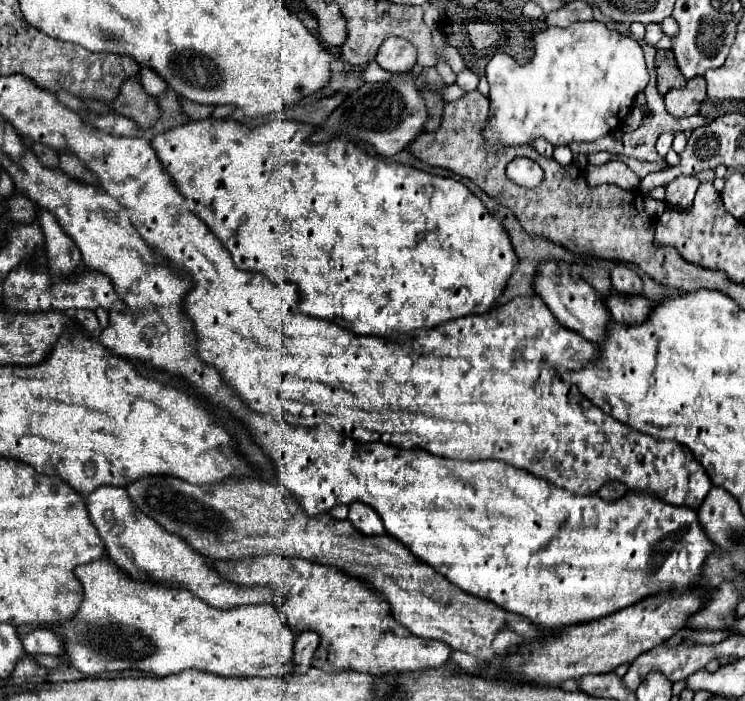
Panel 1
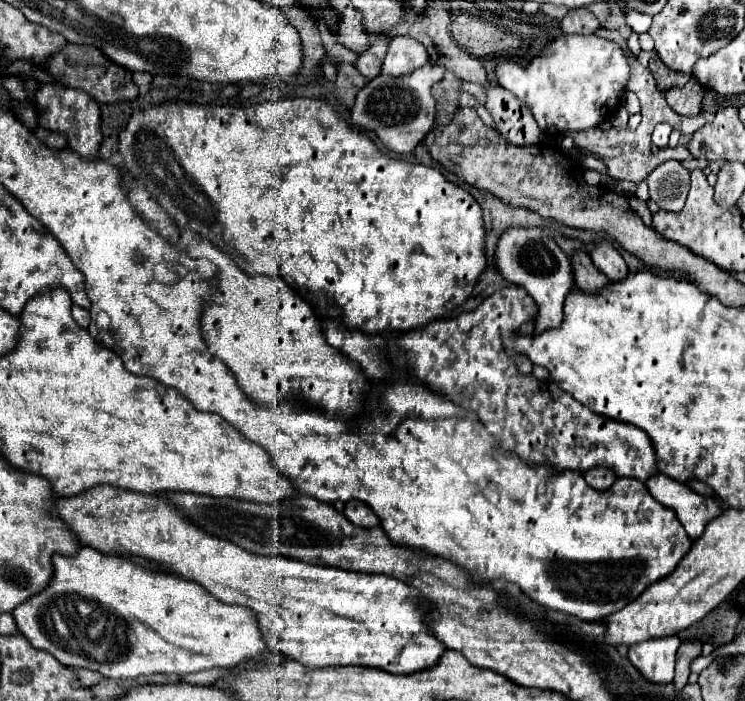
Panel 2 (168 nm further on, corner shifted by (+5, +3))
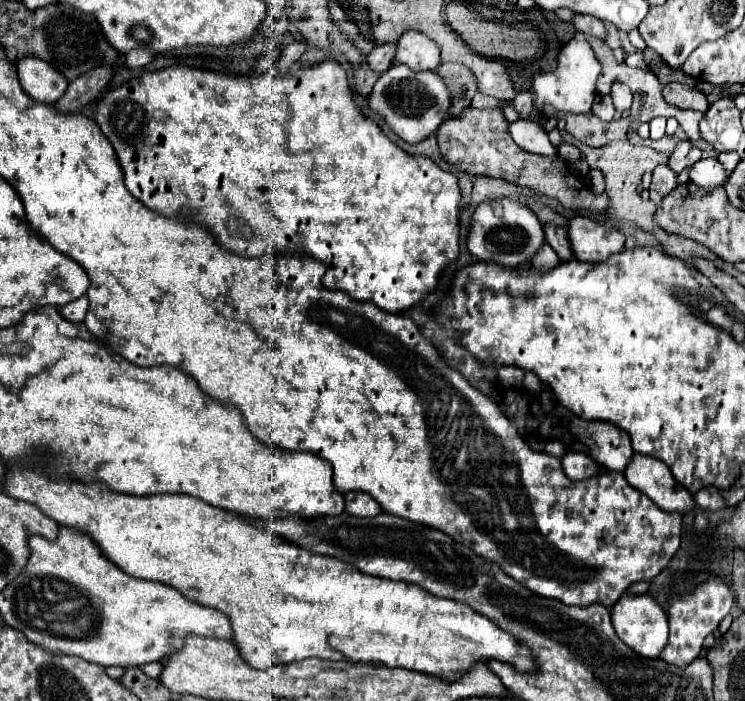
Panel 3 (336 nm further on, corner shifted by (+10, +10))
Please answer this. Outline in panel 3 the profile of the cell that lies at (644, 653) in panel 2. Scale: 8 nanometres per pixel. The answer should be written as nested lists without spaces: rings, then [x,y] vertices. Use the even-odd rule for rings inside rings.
[[[624,594],[612,608],[612,624],[614,624],[618,638],[626,646],[634,648],[634,652],[638,652],[640,656],[658,658],[662,654],[662,648],[666,646],[666,640],[668,640],[668,618],[666,618],[664,610],[660,608],[660,604],[654,602],[652,596]]]

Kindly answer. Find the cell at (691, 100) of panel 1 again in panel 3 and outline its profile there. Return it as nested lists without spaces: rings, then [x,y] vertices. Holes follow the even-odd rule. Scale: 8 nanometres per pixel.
[[[670,82],[664,86],[664,98],[668,104],[676,106],[676,108],[686,108],[686,110],[700,110],[706,112],[708,110],[708,102],[706,96],[696,90],[690,88],[686,84],[678,84],[678,82]]]

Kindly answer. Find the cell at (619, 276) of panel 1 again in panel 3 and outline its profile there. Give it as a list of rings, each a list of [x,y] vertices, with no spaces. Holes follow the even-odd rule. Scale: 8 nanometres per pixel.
[[[584,216],[570,222],[568,236],[580,262],[604,262],[624,248],[624,236],[612,224],[594,222]]]

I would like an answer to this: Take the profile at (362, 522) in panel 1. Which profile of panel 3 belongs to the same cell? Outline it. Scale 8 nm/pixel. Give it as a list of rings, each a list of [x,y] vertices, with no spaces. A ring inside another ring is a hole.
[[[350,492],[344,496],[344,500],[346,500],[344,510],[354,516],[378,516],[378,512],[382,512],[378,502],[362,492]]]

